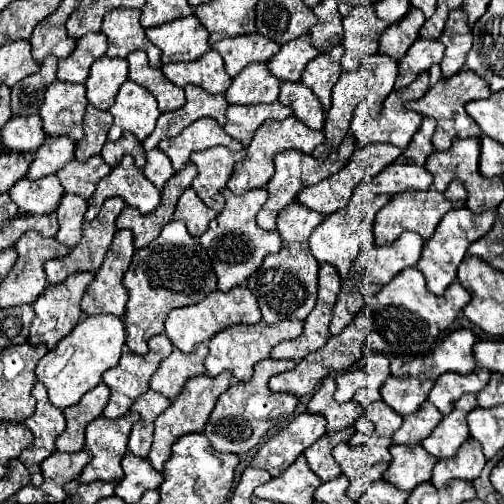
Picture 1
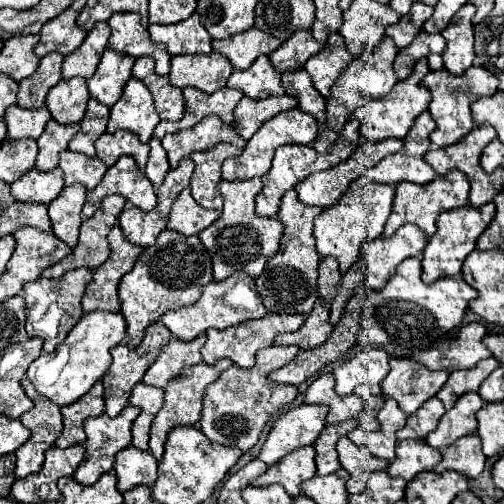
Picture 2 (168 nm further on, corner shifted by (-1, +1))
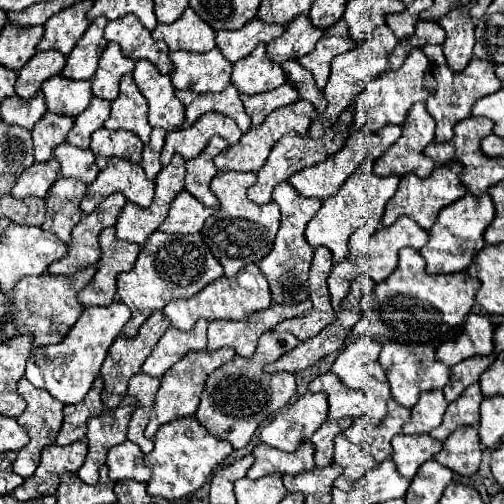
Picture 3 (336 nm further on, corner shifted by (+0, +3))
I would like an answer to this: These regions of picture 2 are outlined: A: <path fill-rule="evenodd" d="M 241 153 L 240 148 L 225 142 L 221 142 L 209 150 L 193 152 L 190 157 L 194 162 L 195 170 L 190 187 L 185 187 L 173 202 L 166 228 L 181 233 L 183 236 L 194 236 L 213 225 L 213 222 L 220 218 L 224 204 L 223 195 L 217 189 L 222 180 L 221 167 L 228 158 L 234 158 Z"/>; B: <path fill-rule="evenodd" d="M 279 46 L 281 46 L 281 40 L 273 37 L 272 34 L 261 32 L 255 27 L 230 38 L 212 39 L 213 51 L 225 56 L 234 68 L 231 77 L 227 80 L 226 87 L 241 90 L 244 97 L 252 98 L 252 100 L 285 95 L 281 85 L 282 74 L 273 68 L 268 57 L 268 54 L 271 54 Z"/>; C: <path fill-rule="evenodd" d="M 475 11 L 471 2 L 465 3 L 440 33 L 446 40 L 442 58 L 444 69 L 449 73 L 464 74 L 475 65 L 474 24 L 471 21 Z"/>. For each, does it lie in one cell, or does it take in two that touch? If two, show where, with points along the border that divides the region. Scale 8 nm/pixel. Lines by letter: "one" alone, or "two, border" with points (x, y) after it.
A: two, border (190, 187), (190, 194), (197, 202), (204, 207), (220, 211)
B: two, border (267, 55), (259, 55), (244, 69), (234, 69)
C: one

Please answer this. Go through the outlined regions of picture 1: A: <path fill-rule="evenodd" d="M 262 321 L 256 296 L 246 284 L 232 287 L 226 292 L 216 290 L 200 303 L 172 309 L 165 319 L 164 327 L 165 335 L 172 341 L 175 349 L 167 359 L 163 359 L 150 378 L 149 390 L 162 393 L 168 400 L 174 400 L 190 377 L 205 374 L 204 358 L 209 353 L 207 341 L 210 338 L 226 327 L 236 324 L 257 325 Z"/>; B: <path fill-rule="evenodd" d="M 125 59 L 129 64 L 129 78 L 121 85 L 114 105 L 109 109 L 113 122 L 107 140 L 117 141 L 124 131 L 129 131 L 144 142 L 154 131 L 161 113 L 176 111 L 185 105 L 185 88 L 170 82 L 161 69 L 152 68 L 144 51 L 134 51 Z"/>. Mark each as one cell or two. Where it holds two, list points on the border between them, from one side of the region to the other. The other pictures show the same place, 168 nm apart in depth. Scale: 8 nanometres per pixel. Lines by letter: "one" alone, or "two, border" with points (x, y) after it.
A: two, border (206, 342), (200, 342), (190, 352), (184, 352), (178, 348), (175, 349)
B: two, border (128, 78), (141, 84), (154, 97), (161, 112)

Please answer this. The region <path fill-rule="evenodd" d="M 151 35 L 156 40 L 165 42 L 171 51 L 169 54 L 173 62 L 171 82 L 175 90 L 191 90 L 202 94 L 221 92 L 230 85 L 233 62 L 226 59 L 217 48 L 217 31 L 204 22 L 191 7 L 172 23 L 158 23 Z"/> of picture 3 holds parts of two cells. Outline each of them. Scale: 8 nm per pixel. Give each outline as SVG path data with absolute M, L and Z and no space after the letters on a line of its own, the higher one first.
M191 7L172 23L158 23L151 35L156 40L165 42L170 51L204 53L217 47L217 31L204 22Z
M217 47L204 53L171 51L169 56L173 62L171 82L175 90L213 93L221 92L231 83L233 62Z

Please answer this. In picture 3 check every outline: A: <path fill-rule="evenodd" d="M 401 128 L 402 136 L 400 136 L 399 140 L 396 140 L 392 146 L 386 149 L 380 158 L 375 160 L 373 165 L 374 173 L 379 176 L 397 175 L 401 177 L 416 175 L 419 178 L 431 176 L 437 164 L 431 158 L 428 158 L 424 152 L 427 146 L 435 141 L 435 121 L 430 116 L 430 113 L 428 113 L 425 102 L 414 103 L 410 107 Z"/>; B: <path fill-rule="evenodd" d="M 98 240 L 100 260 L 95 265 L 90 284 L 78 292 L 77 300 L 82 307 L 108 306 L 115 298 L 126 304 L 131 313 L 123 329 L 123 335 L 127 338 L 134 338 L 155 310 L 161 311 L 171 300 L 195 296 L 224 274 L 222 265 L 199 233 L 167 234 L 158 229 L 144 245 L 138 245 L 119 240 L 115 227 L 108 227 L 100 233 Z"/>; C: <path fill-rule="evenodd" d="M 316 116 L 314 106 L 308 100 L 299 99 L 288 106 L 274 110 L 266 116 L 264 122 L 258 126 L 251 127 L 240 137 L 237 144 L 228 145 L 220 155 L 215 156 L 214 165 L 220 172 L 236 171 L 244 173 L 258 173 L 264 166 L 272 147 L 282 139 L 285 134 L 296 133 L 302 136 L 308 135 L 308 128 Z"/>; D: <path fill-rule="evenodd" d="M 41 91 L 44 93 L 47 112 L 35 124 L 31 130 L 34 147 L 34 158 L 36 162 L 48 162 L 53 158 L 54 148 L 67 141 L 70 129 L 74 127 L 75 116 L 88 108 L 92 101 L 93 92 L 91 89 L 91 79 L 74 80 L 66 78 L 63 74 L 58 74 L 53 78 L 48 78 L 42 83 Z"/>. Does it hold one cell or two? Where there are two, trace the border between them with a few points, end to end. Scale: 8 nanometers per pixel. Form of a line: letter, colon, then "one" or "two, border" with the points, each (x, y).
A: one
B: two, border (141, 245), (132, 267), (128, 271), (123, 271), (116, 278), (116, 297)
C: one
D: two, border (47, 111), (69, 115), (73, 119)

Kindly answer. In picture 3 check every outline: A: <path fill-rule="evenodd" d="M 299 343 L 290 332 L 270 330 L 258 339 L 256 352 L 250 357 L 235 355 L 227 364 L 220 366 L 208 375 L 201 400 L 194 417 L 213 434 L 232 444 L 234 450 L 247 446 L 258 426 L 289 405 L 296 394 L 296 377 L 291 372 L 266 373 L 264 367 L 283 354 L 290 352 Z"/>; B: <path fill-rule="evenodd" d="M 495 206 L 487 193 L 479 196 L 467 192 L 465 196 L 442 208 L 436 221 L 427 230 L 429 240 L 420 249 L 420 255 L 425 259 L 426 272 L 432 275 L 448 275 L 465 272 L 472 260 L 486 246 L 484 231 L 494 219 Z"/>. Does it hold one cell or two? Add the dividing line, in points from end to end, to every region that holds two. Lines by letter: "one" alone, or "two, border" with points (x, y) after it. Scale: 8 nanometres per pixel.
A: one
B: one

